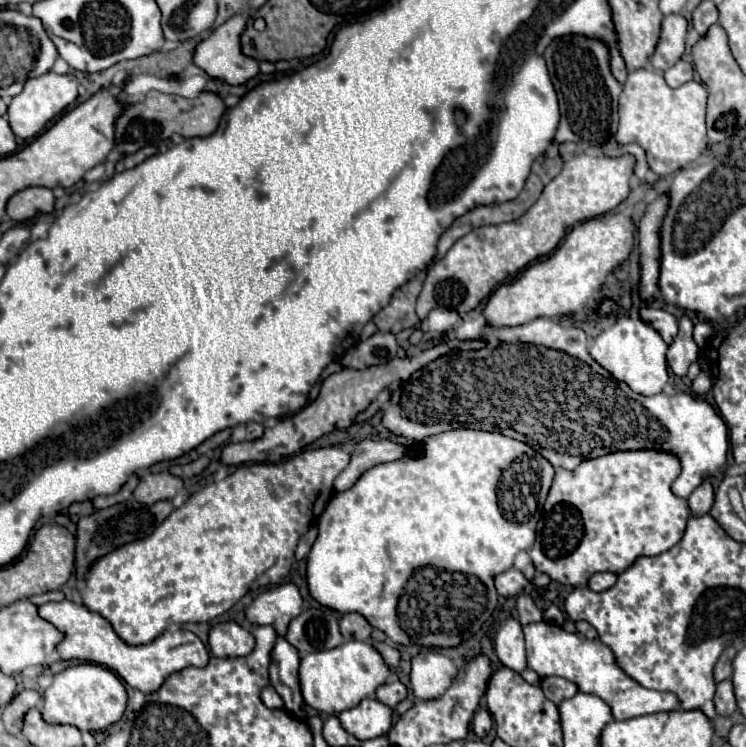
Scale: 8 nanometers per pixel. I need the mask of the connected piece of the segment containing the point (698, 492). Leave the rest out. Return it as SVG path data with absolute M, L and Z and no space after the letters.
M706 480L688 498L688 506L690 506L692 516L704 516L704 514L708 514L708 510L712 508L712 502L714 502L712 484L710 484L710 480Z

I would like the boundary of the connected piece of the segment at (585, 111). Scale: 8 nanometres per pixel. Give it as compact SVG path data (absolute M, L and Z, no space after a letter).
M568 34L552 40L544 56L562 114L554 140L576 142L580 146L614 148L614 134L618 130L618 96L622 92L622 84L610 72L610 48L602 40Z

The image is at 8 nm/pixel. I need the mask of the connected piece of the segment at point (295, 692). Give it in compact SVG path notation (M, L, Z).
M282 636L276 638L276 644L270 654L270 684L274 690L282 696L284 708L306 722L306 712L302 710L302 692L300 692L300 680L298 680L298 666L300 656L298 650Z

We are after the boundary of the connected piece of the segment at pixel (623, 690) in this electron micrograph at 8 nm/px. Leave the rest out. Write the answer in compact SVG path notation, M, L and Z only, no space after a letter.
M544 620L526 624L524 636L526 636L526 652L528 652L530 670L534 670L540 678L548 678L548 676L566 678L574 682L580 688L580 692L602 698L610 706L614 720L628 720L636 716L670 712L670 710L680 708L680 700L678 696L674 696L674 692L648 690L642 684L638 684L634 678L630 678L618 666L614 652L598 638L588 640L578 634L568 634L562 626L554 622L544 622Z

